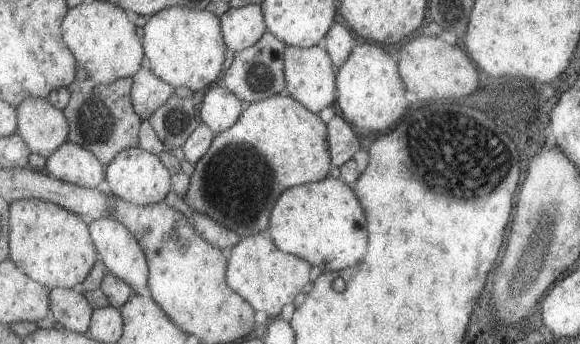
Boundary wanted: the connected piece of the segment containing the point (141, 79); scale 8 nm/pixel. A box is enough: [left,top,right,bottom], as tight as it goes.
[133,64,175,121]

